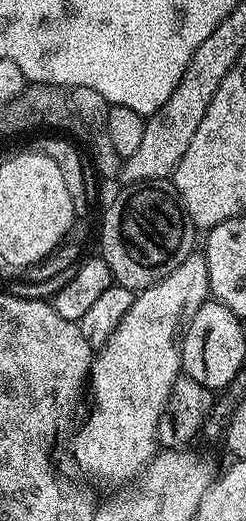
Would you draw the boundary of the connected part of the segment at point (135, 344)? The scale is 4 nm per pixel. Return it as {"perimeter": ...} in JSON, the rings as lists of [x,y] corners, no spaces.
{"perimeter":[[[193,253],[190,257],[186,257],[186,261],[182,261],[182,265],[178,265],[178,269],[174,269],[174,273],[162,277],[162,281],[150,285],[145,291],[139,292],[139,294],[133,298],[130,309],[126,309],[126,317],[122,317],[118,329],[114,329],[114,333],[105,341],[103,347],[95,352],[92,361],[92,370],[90,372],[92,412],[89,413],[88,420],[86,420],[72,435],[72,459],[76,462],[76,467],[82,474],[89,475],[90,478],[97,479],[100,483],[124,483],[120,485],[128,485],[139,476],[144,466],[157,455],[158,440],[156,434],[158,433],[158,421],[160,420],[162,409],[166,405],[174,381],[181,378],[182,375],[182,368],[180,366],[180,341],[184,338],[184,328],[187,327],[188,321],[194,317],[194,313],[198,313],[200,306],[203,303],[209,302],[209,299],[210,292],[208,289],[206,261],[204,260],[203,254],[200,253]]]}

